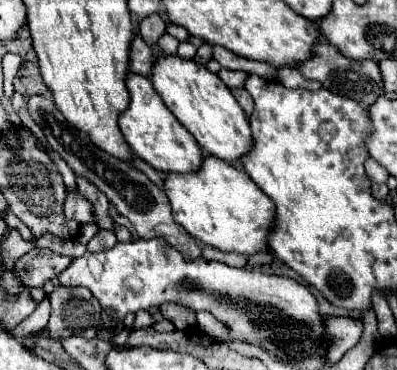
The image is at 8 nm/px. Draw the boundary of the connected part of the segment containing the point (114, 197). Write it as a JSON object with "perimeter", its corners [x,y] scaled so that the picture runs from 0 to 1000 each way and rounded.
{"perimeter":[[[78,257],[73,262],[73,311],[108,349],[123,397],[154,419],[154,430],[189,462],[189,473],[204,473],[204,478],[224,484],[254,522],[264,522],[275,549],[285,549],[290,565],[335,603],[335,614],[345,619],[350,641],[360,641],[360,646],[411,641],[416,657],[431,662],[436,673],[446,668],[451,684],[471,705],[486,705],[486,700],[506,695],[506,662],[456,608],[446,608],[436,597],[431,549],[426,549],[421,527],[385,489],[375,489],[365,468],[355,468],[355,462],[335,457],[330,446],[320,446],[320,441],[270,419],[264,408],[244,403],[244,392],[234,392],[229,376],[214,370],[209,354],[189,349],[184,338],[174,338],[164,327],[164,316],[139,289],[128,262]]]}

